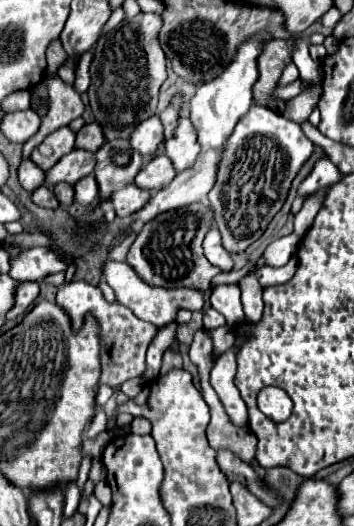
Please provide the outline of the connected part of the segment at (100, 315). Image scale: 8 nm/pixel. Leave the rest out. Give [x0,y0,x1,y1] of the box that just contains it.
[56,281,158,387]

